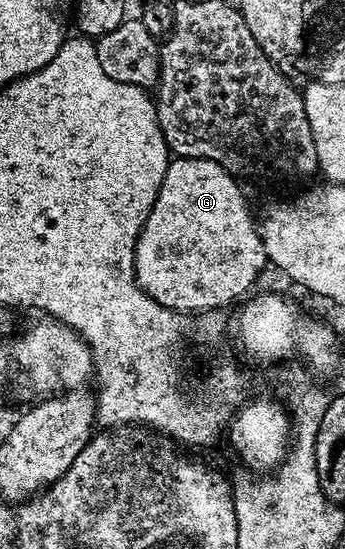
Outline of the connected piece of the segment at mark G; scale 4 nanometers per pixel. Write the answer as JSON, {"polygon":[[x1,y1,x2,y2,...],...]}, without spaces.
{"polygon":[[173,157,169,161,166,176,162,180,162,188,158,188,154,208,150,208,150,216,146,216,146,224,138,236,138,244,136,245,136,283,144,289,146,296,150,296,150,300,154,300,158,304,162,304,162,308,170,308,178,314,199,316,208,313,209,310,223,311,224,306,230,305,231,302,237,301,236,303,239,303,253,289,251,286,255,284,256,277,263,272,264,266,269,265,269,261,266,256,266,248,262,244,257,219,255,217,252,219,252,210,248,207,248,202,244,199,244,194,240,191,239,185,241,186,241,183,227,170,223,170,214,160]]}

